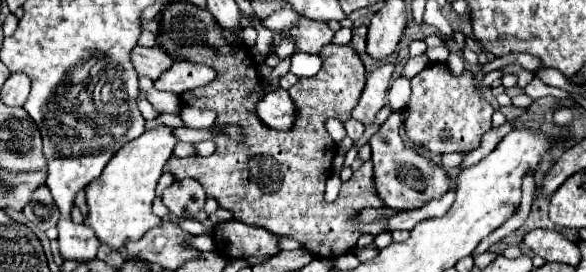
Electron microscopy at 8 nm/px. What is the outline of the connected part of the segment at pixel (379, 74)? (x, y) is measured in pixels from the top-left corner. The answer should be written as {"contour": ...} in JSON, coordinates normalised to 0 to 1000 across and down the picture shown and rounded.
{"contour":[[[688,173],[677,202],[677,217],[671,217],[667,232],[657,232],[654,246],[647,246],[637,268],[626,268],[626,305],[623,327],[616,342],[613,379],[602,401],[602,438],[616,445],[619,460],[633,460],[640,445],[643,408],[657,386],[657,342],[664,320],[664,298],[677,254],[677,239],[684,239],[695,217],[698,188],[695,173]]]}

